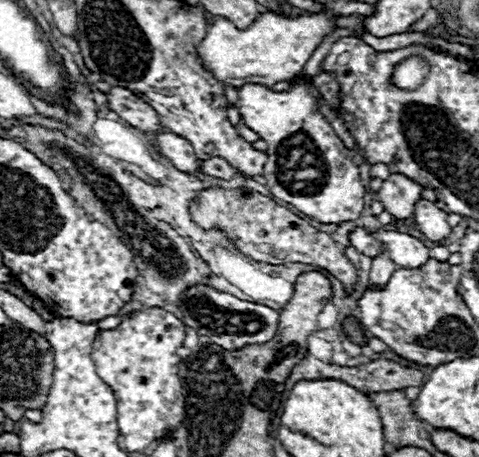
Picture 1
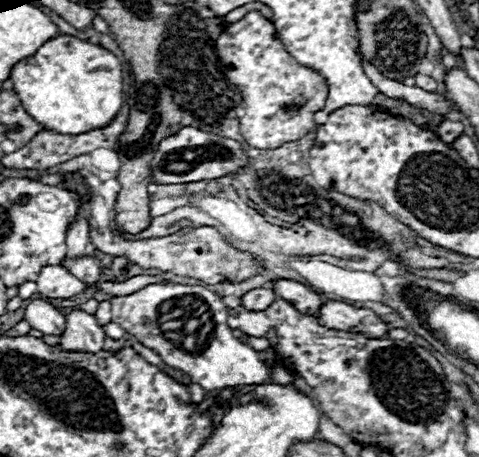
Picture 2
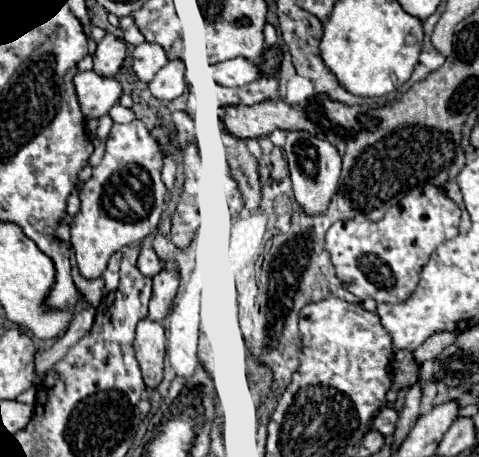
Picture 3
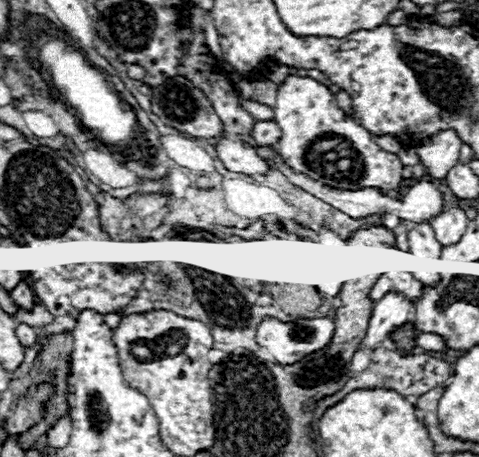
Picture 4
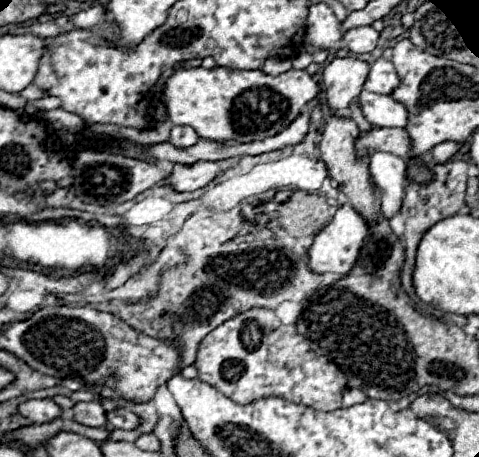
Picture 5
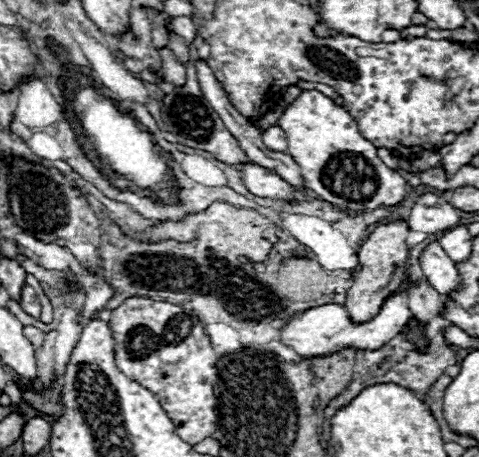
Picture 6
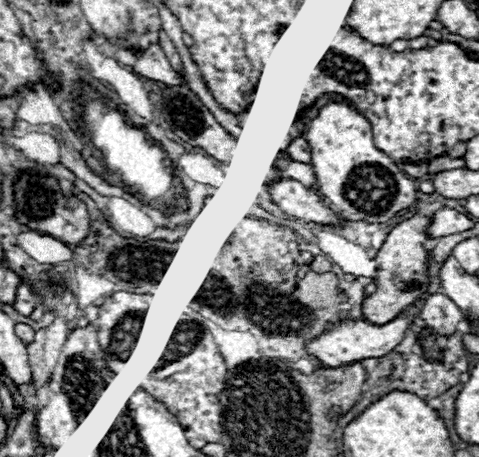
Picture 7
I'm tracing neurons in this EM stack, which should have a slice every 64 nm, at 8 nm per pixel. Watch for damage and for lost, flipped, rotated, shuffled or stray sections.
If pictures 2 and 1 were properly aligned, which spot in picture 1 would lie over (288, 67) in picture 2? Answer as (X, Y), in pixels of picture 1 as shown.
(123, 377)

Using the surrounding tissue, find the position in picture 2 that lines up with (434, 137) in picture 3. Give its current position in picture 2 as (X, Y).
(169, 29)

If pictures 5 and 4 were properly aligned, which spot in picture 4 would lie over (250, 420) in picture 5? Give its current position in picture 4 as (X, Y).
(117, 401)

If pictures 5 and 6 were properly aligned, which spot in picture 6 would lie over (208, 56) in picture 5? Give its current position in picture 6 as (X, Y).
(345, 100)

